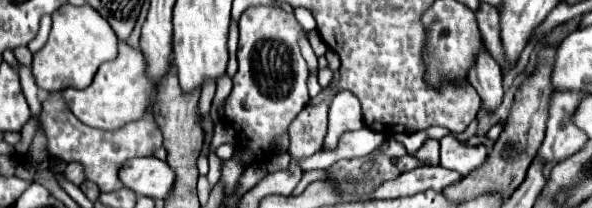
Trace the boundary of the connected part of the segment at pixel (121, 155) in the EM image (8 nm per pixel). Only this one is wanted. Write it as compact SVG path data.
M53 93L49 99L43 101L41 111L41 125L49 139L49 153L53 157L59 157L67 163L81 161L85 165L87 179L97 183L101 191L117 191L123 187L123 183L117 177L119 167L131 159L131 157L147 157L153 153L153 149L161 147L163 137L153 119L137 119L127 125L123 125L117 131L101 131L91 129L85 123L81 123L73 113L67 111L65 101L61 99L61 93Z

